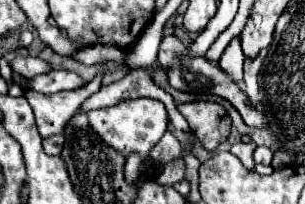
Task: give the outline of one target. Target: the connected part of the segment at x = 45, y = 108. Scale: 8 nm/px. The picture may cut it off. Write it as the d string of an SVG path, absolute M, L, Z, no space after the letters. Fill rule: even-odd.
M96 76L84 90L70 90L70 92L60 92L60 94L40 94L34 90L26 92L26 98L34 110L36 116L36 126L42 138L62 134L68 118L76 114L76 110L82 106L82 102L98 92L102 86L102 78Z

